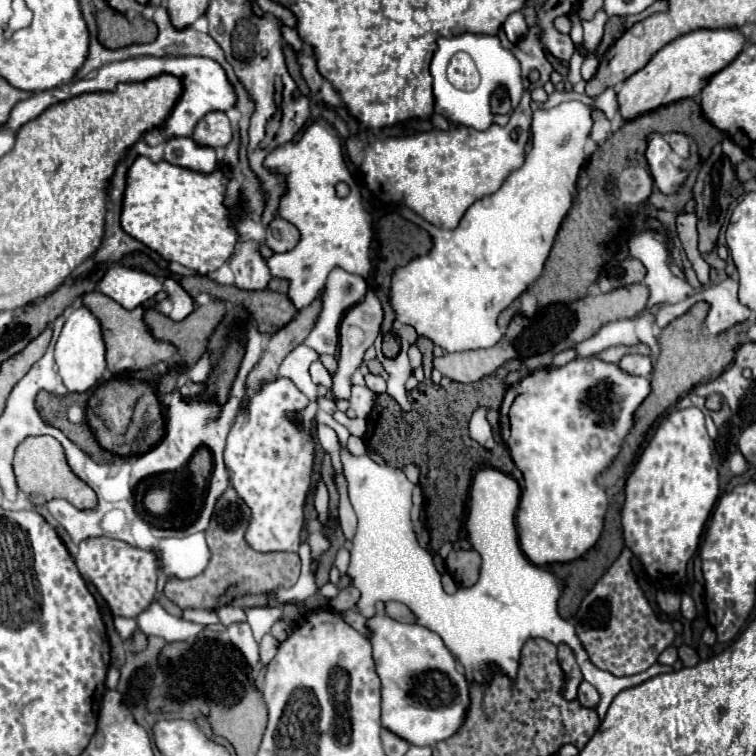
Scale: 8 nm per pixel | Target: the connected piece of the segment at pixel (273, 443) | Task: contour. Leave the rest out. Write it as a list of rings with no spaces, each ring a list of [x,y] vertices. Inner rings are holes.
[[[275,377],[273,381],[263,381],[257,391],[247,395],[245,407],[239,409],[227,435],[223,459],[229,481],[239,499],[251,509],[245,541],[251,549],[261,553],[297,551],[301,543],[303,509],[315,461],[315,443],[301,419],[291,419],[291,415],[301,415],[305,407],[307,395],[303,395],[291,379]]]

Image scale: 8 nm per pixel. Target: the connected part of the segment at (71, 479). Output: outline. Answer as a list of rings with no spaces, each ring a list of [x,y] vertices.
[[[49,435],[27,437],[15,451],[13,469],[17,475],[19,489],[23,493],[27,493],[35,501],[35,505],[45,503],[49,499],[67,499],[77,509],[95,509],[97,507],[95,491],[71,471],[61,443]]]

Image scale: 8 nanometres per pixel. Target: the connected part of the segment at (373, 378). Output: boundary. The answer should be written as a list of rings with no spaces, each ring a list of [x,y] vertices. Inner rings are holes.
[[[369,373],[369,375],[365,375],[365,381],[367,381],[367,387],[369,387],[373,393],[377,393],[377,395],[385,393],[385,379],[383,379],[383,377]]]

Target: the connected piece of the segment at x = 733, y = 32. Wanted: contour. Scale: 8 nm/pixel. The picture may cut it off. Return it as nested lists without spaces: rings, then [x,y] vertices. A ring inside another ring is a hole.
[[[723,27],[723,29],[697,29],[691,33],[685,33],[665,45],[641,71],[631,75],[623,85],[619,85],[619,107],[621,117],[635,119],[647,111],[653,111],[655,107],[669,105],[673,101],[685,99],[685,97],[697,97],[701,89],[707,85],[707,81],[725,69],[745,47],[747,39],[741,33],[739,27]]]

